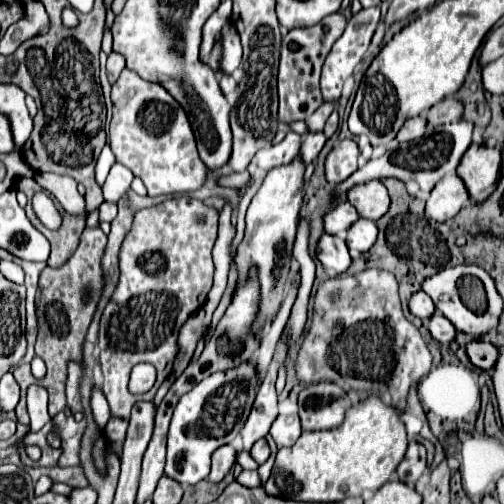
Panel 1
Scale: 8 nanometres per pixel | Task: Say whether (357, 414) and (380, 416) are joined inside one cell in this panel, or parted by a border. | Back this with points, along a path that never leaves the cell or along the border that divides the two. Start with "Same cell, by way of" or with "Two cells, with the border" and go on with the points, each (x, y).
Same cell, by way of (369, 408)

